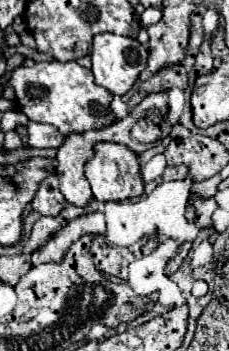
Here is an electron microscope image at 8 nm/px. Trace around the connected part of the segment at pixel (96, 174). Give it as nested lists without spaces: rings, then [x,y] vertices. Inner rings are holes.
[[[99,142],[93,148],[93,158],[85,164],[85,178],[91,184],[93,196],[99,202],[129,200],[143,194],[143,178],[139,170],[139,158],[133,150],[115,142]]]

